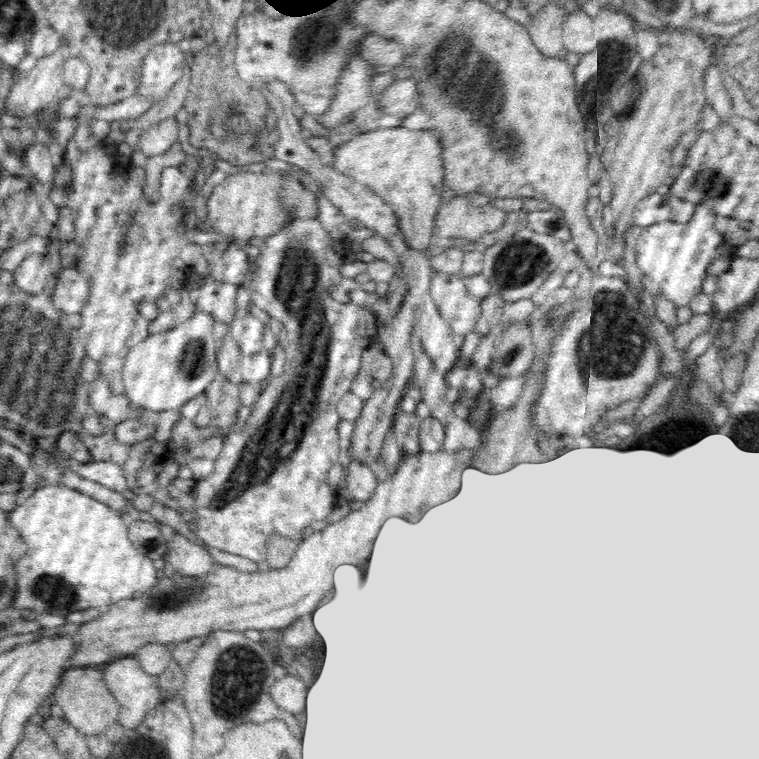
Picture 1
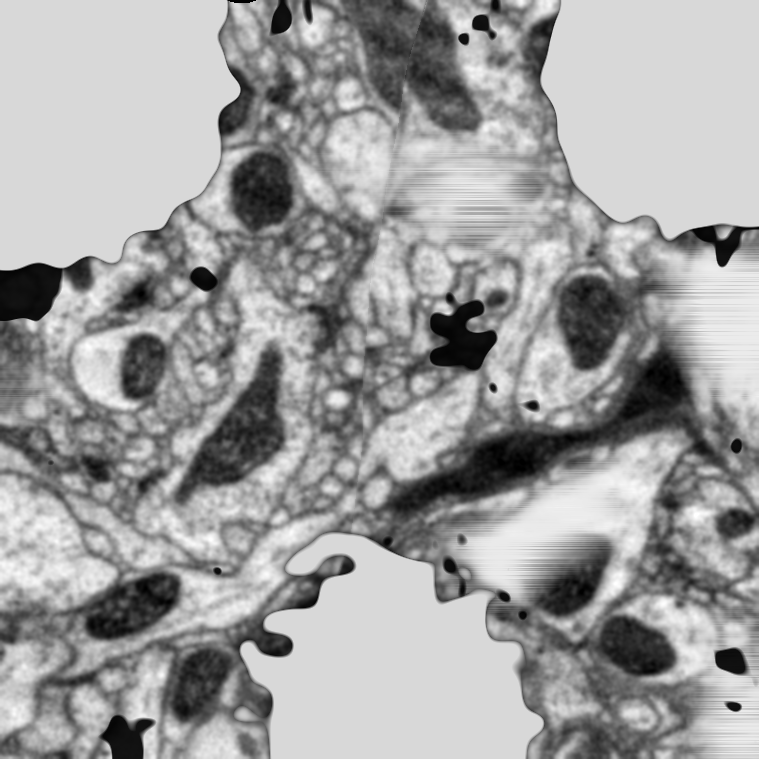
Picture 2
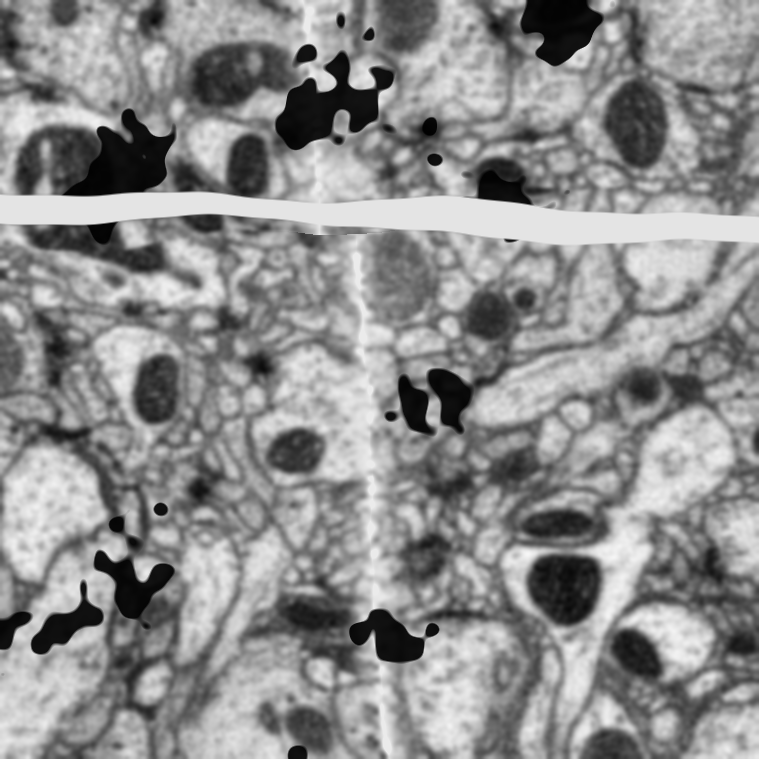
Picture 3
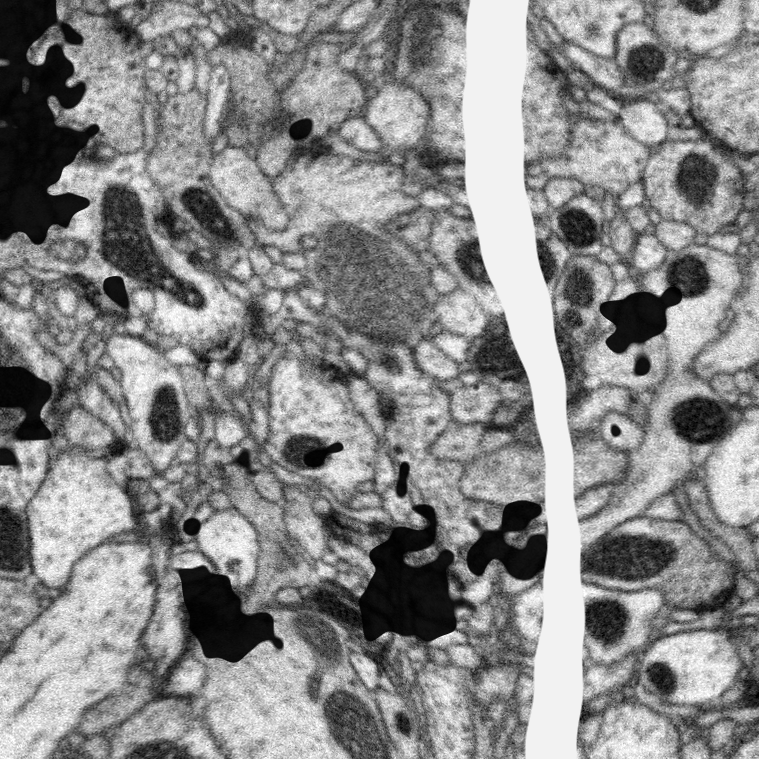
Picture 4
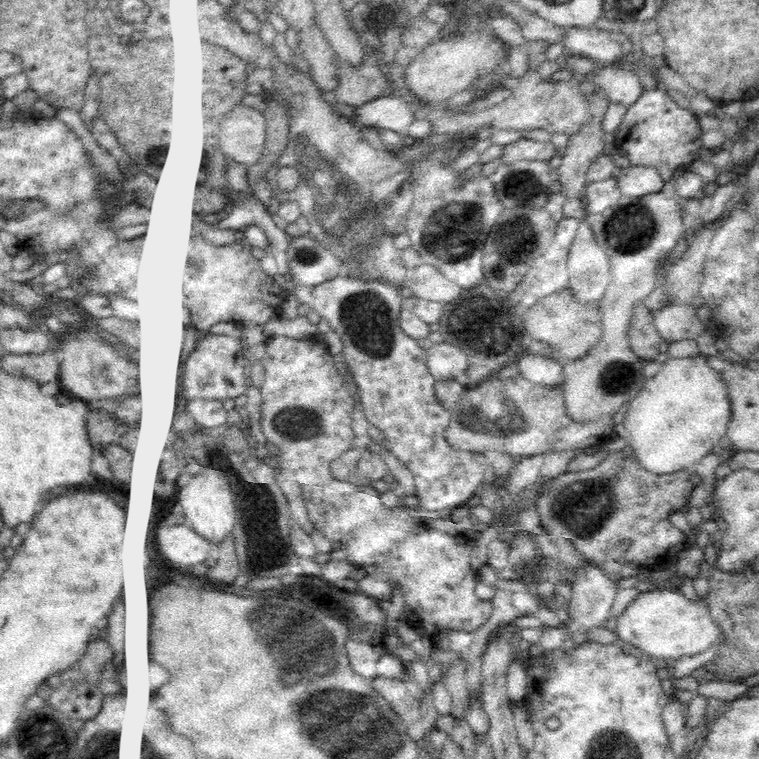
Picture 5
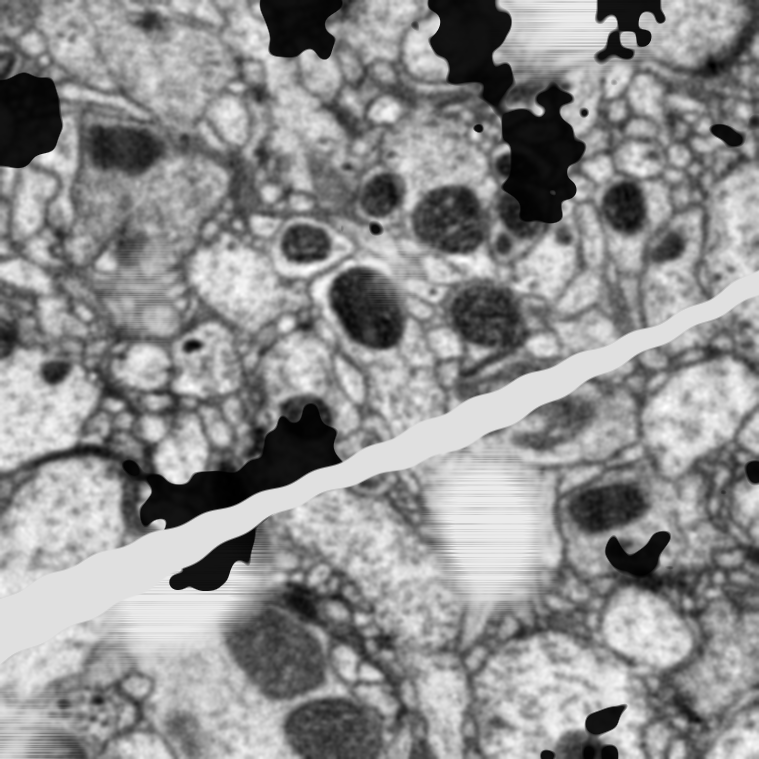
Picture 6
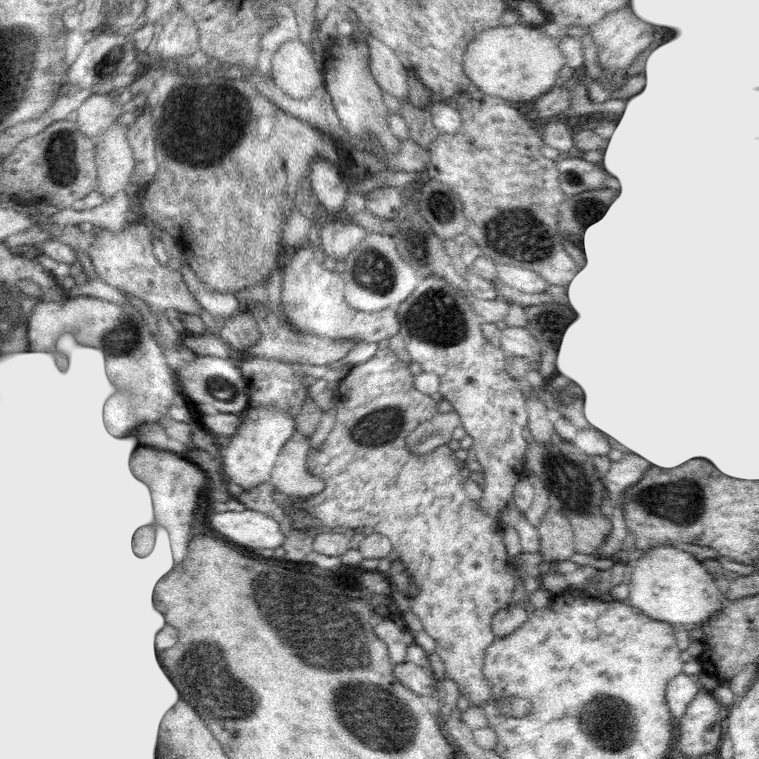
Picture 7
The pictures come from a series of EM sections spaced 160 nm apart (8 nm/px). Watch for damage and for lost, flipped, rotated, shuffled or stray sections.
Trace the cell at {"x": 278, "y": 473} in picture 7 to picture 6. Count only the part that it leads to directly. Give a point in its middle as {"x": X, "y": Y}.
{"x": 220, "y": 434}

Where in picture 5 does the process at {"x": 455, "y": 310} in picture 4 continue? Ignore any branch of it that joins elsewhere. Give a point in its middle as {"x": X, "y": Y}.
{"x": 427, "y": 282}

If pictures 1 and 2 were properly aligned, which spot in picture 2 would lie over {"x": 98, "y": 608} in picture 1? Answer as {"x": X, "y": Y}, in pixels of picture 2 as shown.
{"x": 49, "y": 627}

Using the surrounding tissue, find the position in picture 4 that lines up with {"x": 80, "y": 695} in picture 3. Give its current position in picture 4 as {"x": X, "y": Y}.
{"x": 98, "y": 694}

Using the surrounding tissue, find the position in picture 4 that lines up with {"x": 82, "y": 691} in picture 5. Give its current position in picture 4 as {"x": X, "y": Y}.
{"x": 120, "y": 711}

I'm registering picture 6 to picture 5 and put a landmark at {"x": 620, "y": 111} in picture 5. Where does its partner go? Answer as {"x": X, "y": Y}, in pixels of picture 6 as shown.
{"x": 601, "y": 92}

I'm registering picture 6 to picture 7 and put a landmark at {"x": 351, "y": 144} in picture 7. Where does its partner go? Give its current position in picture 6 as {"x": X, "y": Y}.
{"x": 289, "y": 156}

